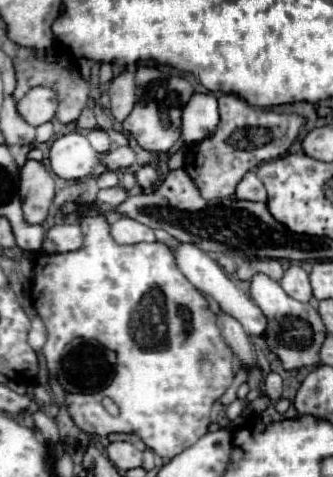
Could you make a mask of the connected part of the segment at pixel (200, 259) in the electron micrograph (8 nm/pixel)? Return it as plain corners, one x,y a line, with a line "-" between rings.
179,242
177,246
171,248
173,250
173,256
175,256
175,262
177,262
177,268
183,272
183,276
201,292
205,292
207,296
211,296
225,314
233,316
243,328
247,334
253,334
253,336
263,336
265,332
265,326
267,326
267,320
265,316
261,314
261,310
255,306
255,302
243,292
243,288
239,288
231,278
229,274
201,248
197,248
195,244
189,244
189,242

